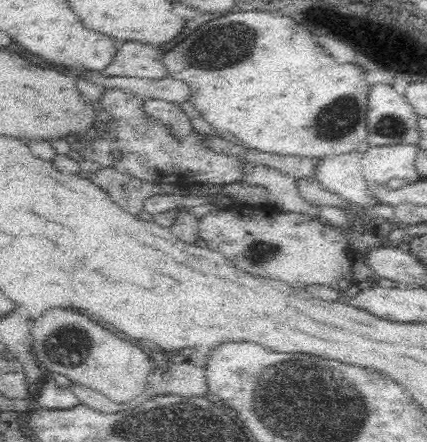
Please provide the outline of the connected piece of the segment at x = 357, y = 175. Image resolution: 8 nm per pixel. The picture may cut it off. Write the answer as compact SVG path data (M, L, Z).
M357 149L320 158L315 163L313 179L318 180L328 191L368 209L368 206L374 205L374 201L370 196L371 184L366 181L362 171L362 157L363 150Z

